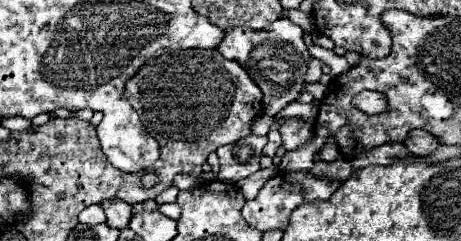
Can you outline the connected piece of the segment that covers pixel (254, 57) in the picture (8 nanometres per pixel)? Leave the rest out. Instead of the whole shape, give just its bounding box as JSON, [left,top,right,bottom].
[216,19,310,117]

